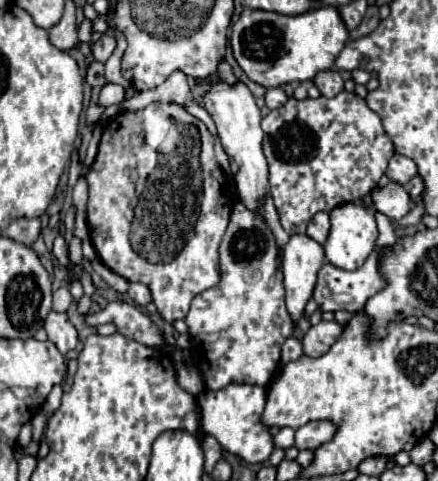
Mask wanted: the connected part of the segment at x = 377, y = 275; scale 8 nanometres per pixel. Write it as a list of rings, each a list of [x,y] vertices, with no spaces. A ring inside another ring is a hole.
[[[375,212],[375,218],[377,218],[377,226],[379,226],[377,246],[375,246],[375,250],[369,254],[367,262],[365,262],[361,268],[357,268],[357,270],[353,270],[353,272],[347,272],[347,270],[341,270],[341,268],[333,266],[333,264],[325,264],[325,266],[319,270],[313,298],[317,300],[317,304],[319,304],[319,308],[321,308],[323,312],[325,312],[325,310],[331,310],[331,312],[337,312],[337,310],[359,312],[359,310],[365,308],[367,300],[369,300],[373,294],[381,292],[381,290],[387,286],[387,278],[385,278],[383,270],[381,270],[381,260],[383,260],[385,248],[397,244],[397,234],[395,234],[393,224],[391,224],[391,220],[389,220],[387,216]],[[325,288],[329,290],[331,296],[325,296]]]

